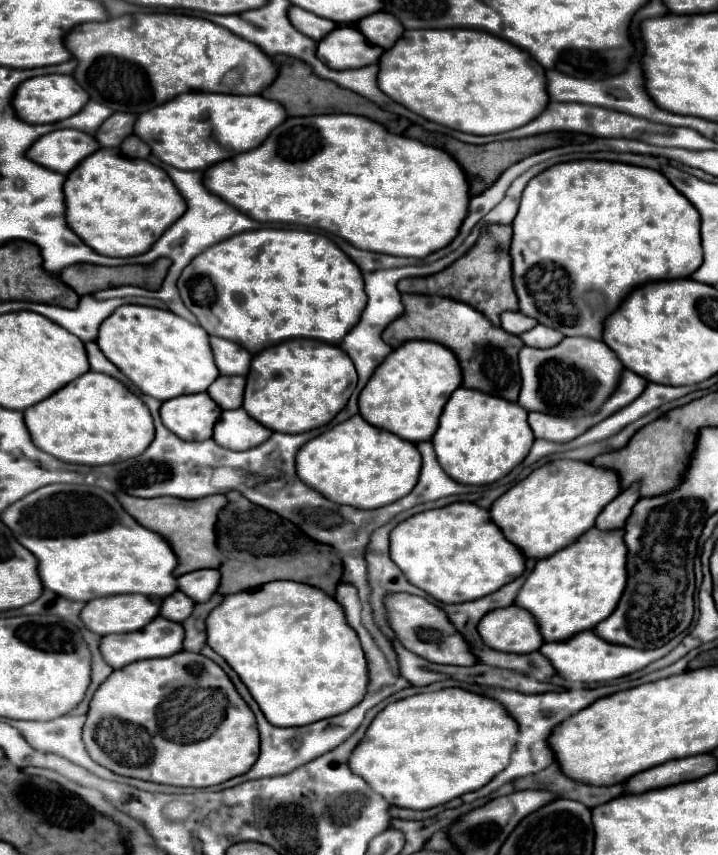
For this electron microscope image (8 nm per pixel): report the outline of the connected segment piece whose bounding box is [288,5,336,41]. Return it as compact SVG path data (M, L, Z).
M290 5L288 9L288 17L290 17L290 23L304 35L312 37L314 41L320 41L324 35L328 35L336 23L330 21L330 19L324 19L324 17L318 17L302 7L296 7L296 5Z

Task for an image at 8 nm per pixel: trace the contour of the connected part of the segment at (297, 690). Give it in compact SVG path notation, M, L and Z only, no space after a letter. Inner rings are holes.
M272 581L254 591L226 595L222 605L210 613L206 627L208 645L240 675L272 725L310 725L346 713L366 695L368 661L360 647L358 633L348 625L342 605L318 587L296 581Z

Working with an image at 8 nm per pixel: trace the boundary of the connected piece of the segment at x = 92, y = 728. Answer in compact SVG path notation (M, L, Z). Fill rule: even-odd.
M180 651L166 659L146 659L116 669L94 693L84 725L84 743L94 761L118 775L176 787L218 785L246 773L260 755L256 717L238 695L230 677L212 659L190 651Z

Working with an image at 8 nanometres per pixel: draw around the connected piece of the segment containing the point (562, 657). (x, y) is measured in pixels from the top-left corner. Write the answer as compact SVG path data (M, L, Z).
M582 631L582 633L576 633L574 637L570 637L568 641L544 643L540 647L540 651L552 661L552 665L556 667L556 671L564 679L572 679L572 681L612 681L612 679L630 675L634 671L640 671L656 659L662 659L676 645L678 643L666 643L658 649L634 649L634 647L626 647L626 645L608 643L602 637L598 637L594 631Z

